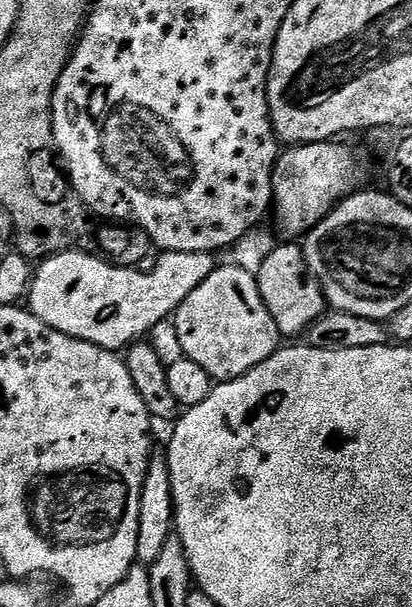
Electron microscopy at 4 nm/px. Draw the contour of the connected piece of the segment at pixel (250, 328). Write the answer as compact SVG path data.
M230 264L220 265L218 268L205 279L199 287L193 292L189 292L189 296L185 296L185 300L179 305L178 310L173 315L173 323L175 322L175 338L179 341L182 357L193 360L197 364L201 364L201 368L205 368L205 372L209 372L209 376L216 383L230 382L232 378L240 378L245 372L249 372L254 366L260 366L265 360L269 360L269 356L273 356L276 350L281 346L281 335L277 324L273 320L273 316L269 312L269 308L265 304L265 300L259 291L259 279L252 271L243 270L240 266Z

